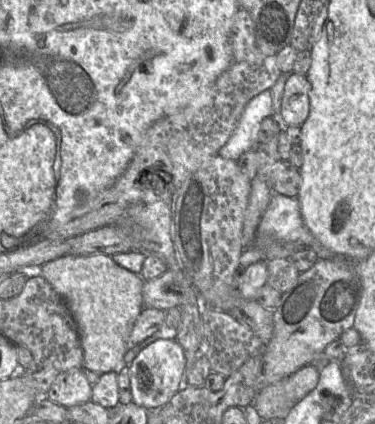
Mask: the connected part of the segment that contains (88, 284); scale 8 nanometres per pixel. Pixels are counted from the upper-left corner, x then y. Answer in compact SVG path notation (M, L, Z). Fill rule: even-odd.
M63 255L43 264L39 274L47 280L54 290L65 300L75 320L81 346L83 349L82 370L103 374L119 373L125 365L124 356L128 351L128 339L132 328L145 309L142 289L144 279L114 262L112 256L96 255Z

